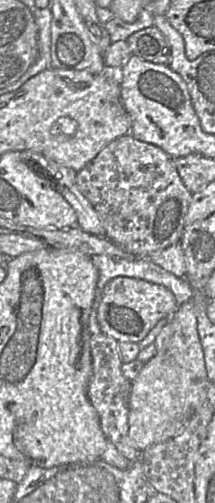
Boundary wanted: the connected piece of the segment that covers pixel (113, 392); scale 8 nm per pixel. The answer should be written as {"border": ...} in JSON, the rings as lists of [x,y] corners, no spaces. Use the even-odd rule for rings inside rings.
{"border":[[[104,333],[92,335],[90,338],[93,374],[88,384],[87,396],[97,410],[101,429],[107,439],[129,461],[139,461],[142,451],[136,449],[128,437],[129,432],[129,395],[132,381],[122,373],[118,341]]]}

